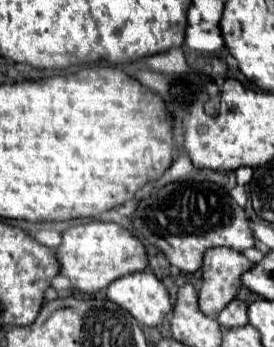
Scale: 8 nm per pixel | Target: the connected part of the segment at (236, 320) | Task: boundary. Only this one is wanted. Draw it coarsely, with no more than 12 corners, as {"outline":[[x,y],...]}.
{"outline":[[233,299],[217,317],[223,329],[249,323],[247,303]]}

